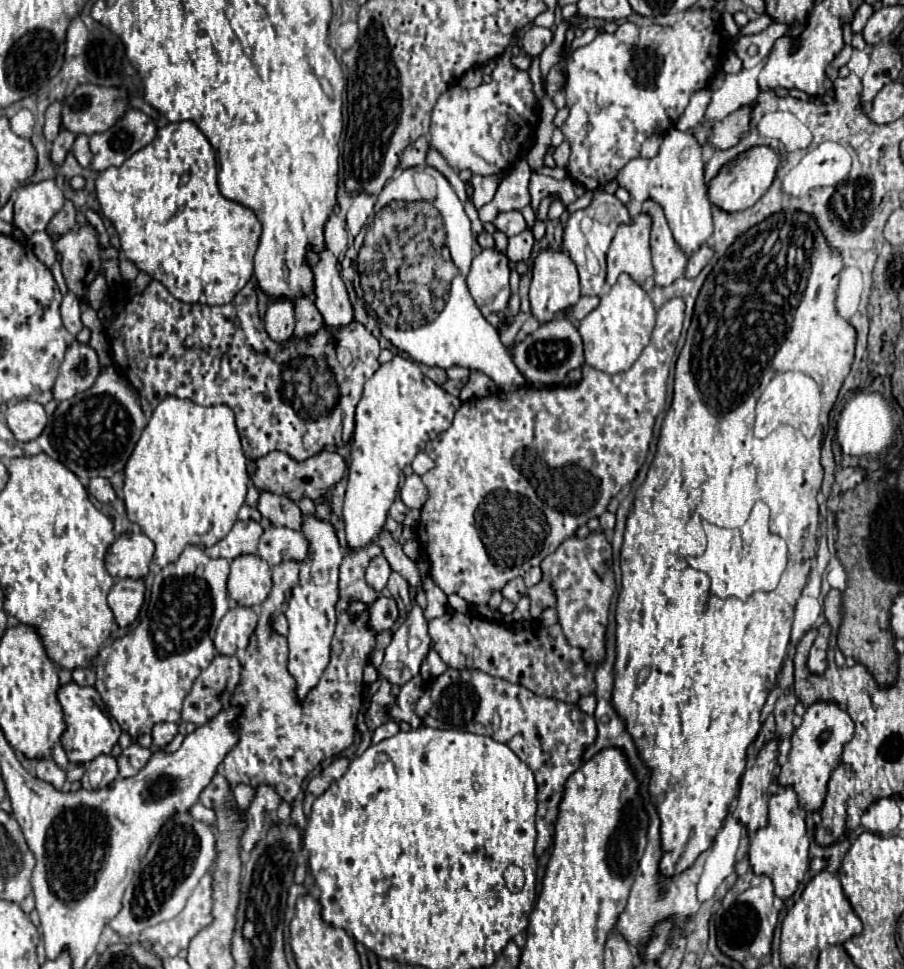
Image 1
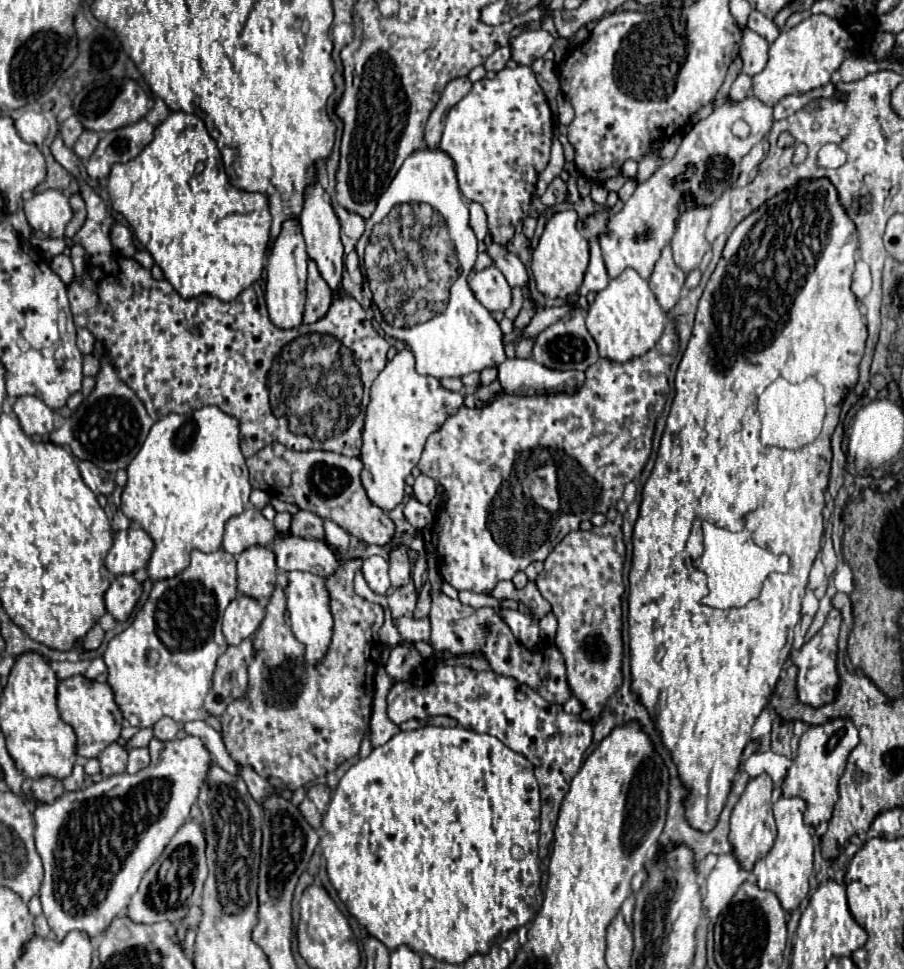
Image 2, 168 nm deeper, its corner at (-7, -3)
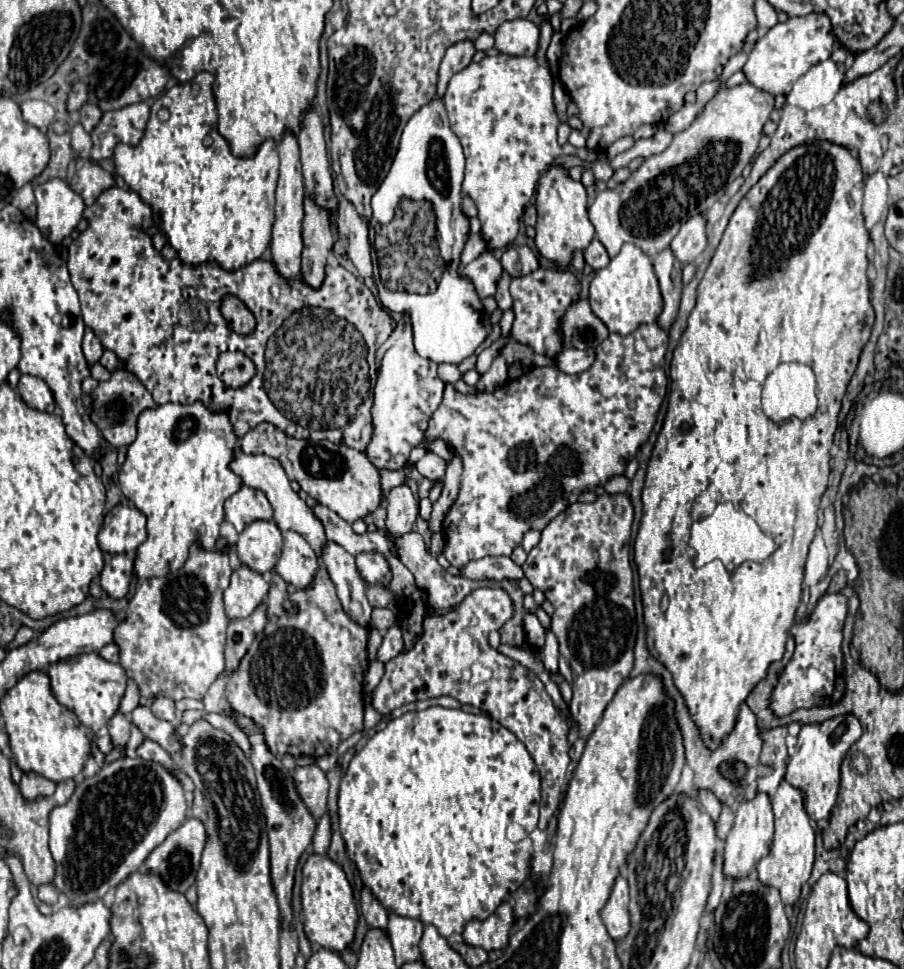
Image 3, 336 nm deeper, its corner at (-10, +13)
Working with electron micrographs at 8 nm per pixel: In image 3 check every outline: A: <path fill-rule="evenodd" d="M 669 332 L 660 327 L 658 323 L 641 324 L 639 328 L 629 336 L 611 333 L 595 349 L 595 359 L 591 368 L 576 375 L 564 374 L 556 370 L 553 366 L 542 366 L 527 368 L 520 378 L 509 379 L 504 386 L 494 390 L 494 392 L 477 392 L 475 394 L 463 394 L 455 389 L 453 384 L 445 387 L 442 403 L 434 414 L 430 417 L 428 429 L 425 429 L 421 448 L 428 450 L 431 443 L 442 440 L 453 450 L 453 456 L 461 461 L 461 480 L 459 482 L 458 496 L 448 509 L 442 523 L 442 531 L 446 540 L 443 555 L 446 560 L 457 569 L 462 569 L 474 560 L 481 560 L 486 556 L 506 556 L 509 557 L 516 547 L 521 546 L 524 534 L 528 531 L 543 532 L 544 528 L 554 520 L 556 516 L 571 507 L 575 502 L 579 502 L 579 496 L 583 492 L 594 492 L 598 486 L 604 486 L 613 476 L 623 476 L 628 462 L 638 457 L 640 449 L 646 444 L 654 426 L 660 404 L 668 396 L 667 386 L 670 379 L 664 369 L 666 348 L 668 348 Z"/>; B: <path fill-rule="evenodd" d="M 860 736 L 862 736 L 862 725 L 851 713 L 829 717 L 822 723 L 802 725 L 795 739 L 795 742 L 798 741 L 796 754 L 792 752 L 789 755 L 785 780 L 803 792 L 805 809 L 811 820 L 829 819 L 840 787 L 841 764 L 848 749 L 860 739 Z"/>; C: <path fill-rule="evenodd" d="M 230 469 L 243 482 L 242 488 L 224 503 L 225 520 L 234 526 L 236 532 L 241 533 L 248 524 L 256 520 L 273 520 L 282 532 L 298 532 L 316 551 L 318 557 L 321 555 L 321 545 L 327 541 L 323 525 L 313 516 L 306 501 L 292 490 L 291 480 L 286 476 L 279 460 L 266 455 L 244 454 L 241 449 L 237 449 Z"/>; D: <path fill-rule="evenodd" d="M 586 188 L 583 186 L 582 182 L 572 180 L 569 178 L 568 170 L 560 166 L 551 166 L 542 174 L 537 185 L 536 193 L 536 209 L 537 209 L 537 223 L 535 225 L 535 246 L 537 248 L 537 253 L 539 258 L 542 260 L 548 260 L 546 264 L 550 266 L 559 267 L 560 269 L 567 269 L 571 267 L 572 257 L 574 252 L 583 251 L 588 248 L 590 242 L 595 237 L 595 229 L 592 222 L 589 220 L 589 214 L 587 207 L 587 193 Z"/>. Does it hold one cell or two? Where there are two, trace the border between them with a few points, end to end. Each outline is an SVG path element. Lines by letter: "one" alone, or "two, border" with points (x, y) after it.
A: one
B: one
C: two, border (243, 485), (259, 489), (263, 493), (272, 508), (273, 519)
D: one

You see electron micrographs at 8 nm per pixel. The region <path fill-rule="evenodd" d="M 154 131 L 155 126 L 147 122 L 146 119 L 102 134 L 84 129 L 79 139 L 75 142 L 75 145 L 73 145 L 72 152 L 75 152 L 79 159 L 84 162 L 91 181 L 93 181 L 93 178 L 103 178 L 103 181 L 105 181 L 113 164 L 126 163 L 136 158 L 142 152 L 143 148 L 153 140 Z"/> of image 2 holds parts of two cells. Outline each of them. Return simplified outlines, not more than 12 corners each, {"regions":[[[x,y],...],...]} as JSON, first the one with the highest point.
{"regions":[[[142,119],[102,133],[84,162],[89,179],[136,158],[153,140]],[[84,129],[73,145],[82,162],[97,148],[100,133]]]}

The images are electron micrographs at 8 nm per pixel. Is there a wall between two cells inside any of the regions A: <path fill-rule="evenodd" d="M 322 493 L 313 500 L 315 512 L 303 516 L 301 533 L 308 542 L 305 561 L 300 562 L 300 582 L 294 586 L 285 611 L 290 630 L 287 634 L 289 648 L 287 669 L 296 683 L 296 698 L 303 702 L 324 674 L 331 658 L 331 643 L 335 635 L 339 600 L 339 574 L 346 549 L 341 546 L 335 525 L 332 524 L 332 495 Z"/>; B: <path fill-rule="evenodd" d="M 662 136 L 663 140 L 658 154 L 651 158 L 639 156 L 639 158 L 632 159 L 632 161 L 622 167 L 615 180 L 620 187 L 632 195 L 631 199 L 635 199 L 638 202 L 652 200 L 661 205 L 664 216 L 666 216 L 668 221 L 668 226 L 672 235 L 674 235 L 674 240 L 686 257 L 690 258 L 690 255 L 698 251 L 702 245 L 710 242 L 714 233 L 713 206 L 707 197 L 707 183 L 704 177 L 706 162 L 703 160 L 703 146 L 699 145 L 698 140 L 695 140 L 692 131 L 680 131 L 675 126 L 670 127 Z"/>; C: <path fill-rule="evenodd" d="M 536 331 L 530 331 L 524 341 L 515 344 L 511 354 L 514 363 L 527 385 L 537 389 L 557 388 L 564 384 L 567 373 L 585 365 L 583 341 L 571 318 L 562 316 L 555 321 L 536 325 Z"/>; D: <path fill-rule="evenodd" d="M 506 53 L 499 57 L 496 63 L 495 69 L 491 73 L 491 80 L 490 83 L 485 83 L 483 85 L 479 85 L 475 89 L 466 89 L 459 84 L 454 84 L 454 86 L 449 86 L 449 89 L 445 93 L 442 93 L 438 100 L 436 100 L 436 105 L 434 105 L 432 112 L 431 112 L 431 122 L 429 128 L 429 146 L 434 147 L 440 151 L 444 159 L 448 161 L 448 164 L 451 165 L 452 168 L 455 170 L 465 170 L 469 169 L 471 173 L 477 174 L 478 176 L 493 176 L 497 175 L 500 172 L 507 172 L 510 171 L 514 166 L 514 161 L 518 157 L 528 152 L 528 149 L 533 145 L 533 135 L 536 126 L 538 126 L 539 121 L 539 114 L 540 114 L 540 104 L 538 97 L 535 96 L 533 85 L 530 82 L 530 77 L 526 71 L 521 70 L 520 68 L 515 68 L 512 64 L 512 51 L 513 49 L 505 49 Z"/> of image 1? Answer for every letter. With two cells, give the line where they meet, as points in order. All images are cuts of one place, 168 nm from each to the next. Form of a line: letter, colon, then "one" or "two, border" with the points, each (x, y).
A: one
B: one
C: one
D: one

